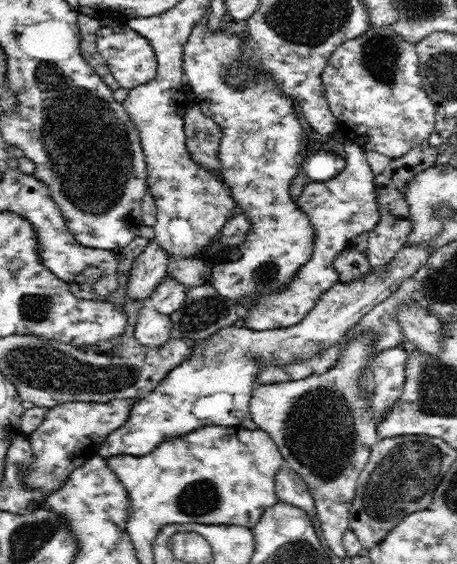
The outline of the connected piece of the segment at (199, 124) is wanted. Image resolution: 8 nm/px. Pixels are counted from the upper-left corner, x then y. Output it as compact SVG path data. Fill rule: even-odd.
M192 103L184 114L184 133L186 133L186 149L194 162L210 171L220 173L218 149L222 130L216 121L204 115L202 109Z

